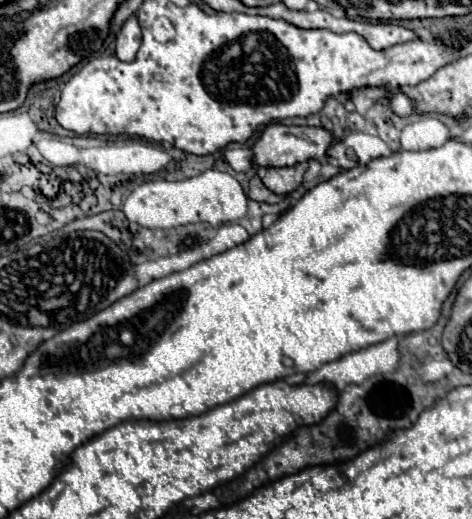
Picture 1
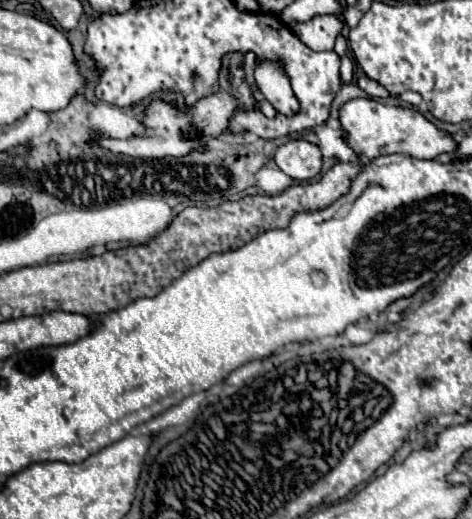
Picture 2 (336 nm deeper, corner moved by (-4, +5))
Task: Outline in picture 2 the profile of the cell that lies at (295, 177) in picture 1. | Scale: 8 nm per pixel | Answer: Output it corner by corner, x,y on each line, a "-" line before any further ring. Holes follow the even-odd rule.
292,139
280,145
276,149
274,161
286,175
290,175
296,181
312,179
322,169
322,153
318,145
304,139

